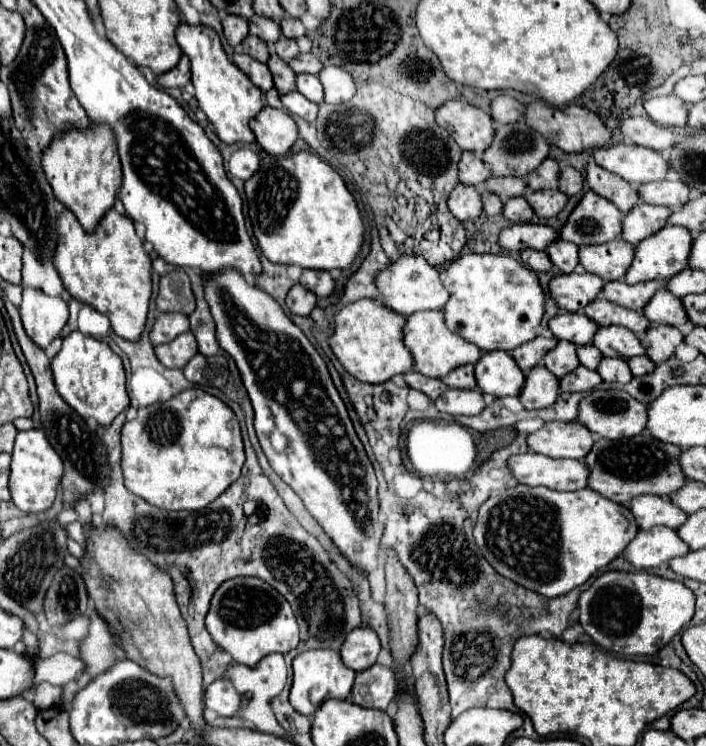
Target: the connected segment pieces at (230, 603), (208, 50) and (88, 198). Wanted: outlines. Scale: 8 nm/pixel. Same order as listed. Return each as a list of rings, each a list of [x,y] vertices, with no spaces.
[[[233,577],[221,583],[211,599],[205,625],[211,639],[225,649],[235,663],[249,667],[269,653],[287,653],[299,643],[299,627],[289,601],[257,577]]]
[[[181,23],[177,29],[177,43],[183,53],[191,59],[191,75],[195,85],[195,97],[207,119],[213,123],[219,139],[227,145],[233,143],[255,143],[255,135],[249,127],[249,121],[265,107],[261,91],[239,71],[227,53],[223,51],[219,37],[209,27],[191,27]]]
[[[91,123],[91,131],[67,131],[59,143],[53,143],[43,155],[43,171],[51,183],[55,197],[73,211],[87,233],[93,233],[103,215],[113,207],[121,187],[121,163],[111,129]]]

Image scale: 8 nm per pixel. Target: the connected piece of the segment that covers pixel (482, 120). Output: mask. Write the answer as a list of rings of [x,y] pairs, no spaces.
[[[447,101],[437,109],[439,123],[451,131],[451,137],[459,143],[461,149],[481,153],[487,151],[495,137],[495,121],[493,117],[473,107],[465,101]]]

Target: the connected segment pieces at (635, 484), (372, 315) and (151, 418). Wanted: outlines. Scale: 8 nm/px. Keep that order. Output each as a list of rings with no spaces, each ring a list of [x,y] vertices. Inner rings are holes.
[[[643,431],[641,435],[609,441],[609,439],[597,439],[591,453],[585,457],[585,463],[591,467],[591,489],[601,493],[603,497],[627,505],[637,495],[673,495],[677,493],[687,477],[679,465],[679,455],[683,449],[673,443],[661,443],[655,439],[649,431]]]
[[[359,299],[345,305],[335,315],[335,331],[329,337],[329,345],[343,367],[355,375],[359,381],[385,383],[397,373],[407,373],[413,369],[413,357],[403,343],[403,325],[407,317],[387,309],[375,299]]]
[[[187,389],[169,401],[139,407],[137,417],[123,425],[121,445],[125,487],[167,511],[205,507],[239,477],[245,463],[235,413],[221,399],[201,389]]]

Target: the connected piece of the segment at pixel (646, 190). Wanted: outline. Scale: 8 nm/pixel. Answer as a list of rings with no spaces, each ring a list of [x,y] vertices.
[[[657,181],[639,185],[641,201],[651,205],[665,205],[673,211],[679,211],[689,201],[689,187],[683,181]]]

